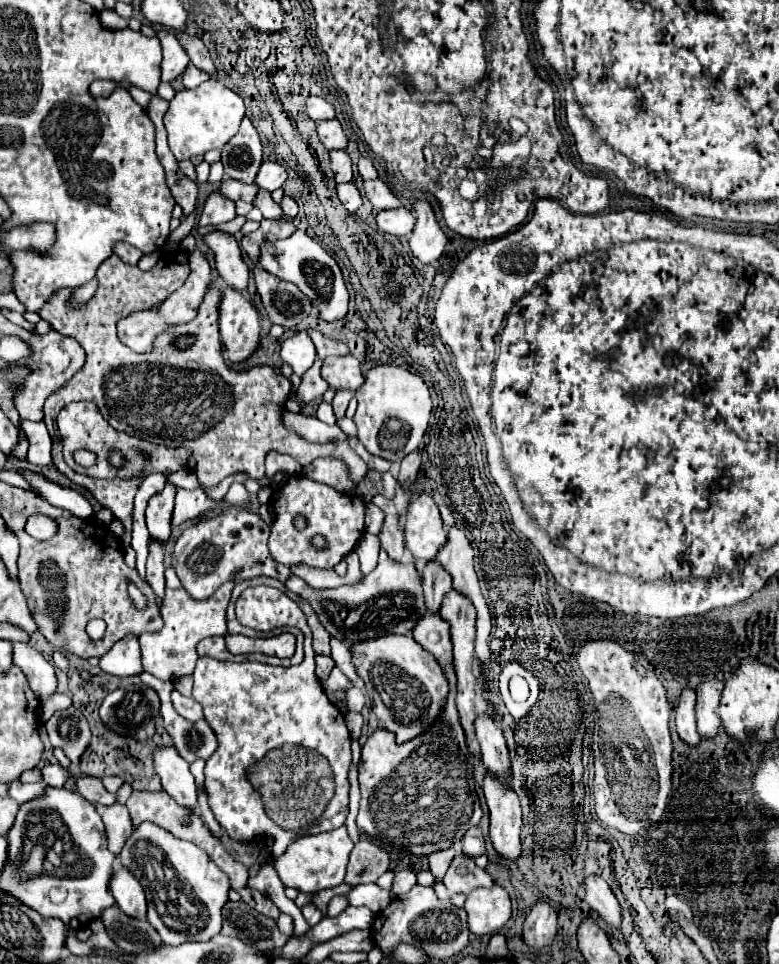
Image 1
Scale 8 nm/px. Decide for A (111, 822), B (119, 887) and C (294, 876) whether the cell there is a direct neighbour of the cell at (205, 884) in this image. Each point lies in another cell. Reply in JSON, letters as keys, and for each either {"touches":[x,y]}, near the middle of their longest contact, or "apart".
{"A":{"touches":[125,841]},"B":{"touches":[141,887]},"C":"apart"}

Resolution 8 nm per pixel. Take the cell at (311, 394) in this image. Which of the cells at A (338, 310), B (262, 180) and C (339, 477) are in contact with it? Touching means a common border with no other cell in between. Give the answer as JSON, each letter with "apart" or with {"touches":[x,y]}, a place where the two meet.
{"A":"apart","B":"apart","C":"apart"}

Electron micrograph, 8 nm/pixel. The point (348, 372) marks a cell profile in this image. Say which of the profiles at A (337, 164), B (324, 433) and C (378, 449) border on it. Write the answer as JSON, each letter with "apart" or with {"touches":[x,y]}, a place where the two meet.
{"A":"apart","B":"apart","C":{"touches":[360,385]}}

